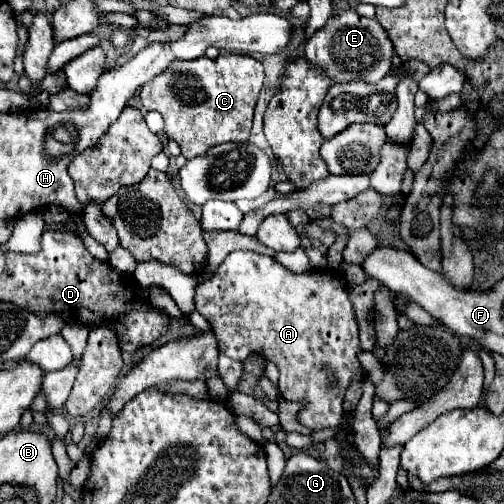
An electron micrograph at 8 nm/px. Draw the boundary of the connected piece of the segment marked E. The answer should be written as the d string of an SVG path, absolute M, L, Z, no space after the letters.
M334 8L328 22L306 42L306 58L312 64L324 66L332 82L364 80L376 84L392 66L392 42L376 20L364 18L352 8Z

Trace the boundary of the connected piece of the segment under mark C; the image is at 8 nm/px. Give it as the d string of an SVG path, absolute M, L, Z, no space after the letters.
M220 54L216 60L206 56L190 62L174 62L166 72L158 74L146 82L140 90L140 102L146 110L156 110L164 116L166 136L180 144L180 150L186 158L202 156L208 148L222 142L242 142L248 140L252 128L252 114L258 102L260 90L265 79L264 68L260 60L246 54Z

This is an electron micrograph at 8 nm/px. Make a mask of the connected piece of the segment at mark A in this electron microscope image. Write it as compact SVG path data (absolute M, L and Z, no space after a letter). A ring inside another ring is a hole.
M236 250L232 254L228 254L228 258L216 268L216 272L198 284L196 288L196 310L210 322L210 326L214 328L216 332L216 338L218 338L218 348L220 352L228 354L230 358L242 362L248 354L252 352L258 352L262 354L264 358L270 358L272 362L278 364L280 368L280 392L286 400L290 402L298 402L300 404L300 412L298 412L298 420L312 428L312 430L322 430L322 428L328 428L328 426L338 426L342 422L342 400L344 400L344 392L350 384L350 380L356 376L356 374L362 374L362 368L360 368L360 362L356 358L356 354L360 352L360 342L358 342L358 324L356 324L356 318L354 318L354 308L352 308L352 302L348 298L348 292L346 292L346 282L340 278L340 274L336 270L330 270L330 268L320 268L320 270L314 270L310 274L294 274L290 272L288 268L284 268L282 264L278 264L276 260L268 258L268 256L260 256L260 254L254 254L254 252L242 252L242 250ZM330 374L336 376L336 382L332 382L332 378L328 378Z

